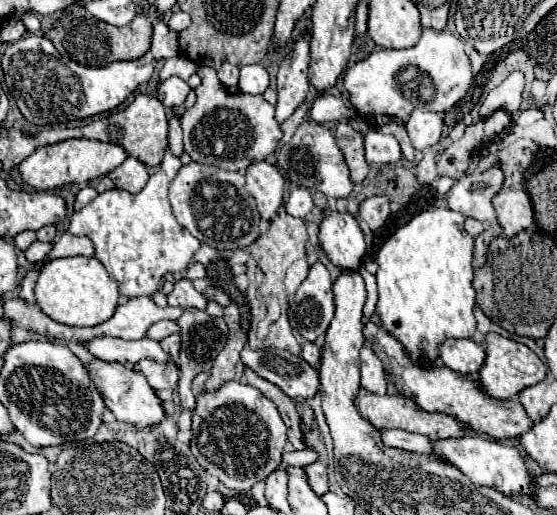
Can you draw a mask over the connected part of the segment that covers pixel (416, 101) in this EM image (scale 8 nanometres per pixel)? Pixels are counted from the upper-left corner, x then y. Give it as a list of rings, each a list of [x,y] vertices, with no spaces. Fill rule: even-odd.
[[[423,29],[423,35],[415,47],[375,51],[367,59],[349,67],[345,73],[345,89],[349,91],[351,105],[357,109],[357,113],[361,117],[373,121],[375,125],[383,125],[383,121],[387,121],[387,119],[395,119],[397,123],[405,123],[415,107],[427,107],[437,113],[449,111],[459,99],[465,97],[471,83],[473,83],[471,63],[469,63],[469,57],[465,55],[463,41],[449,31],[435,31],[435,29]]]

